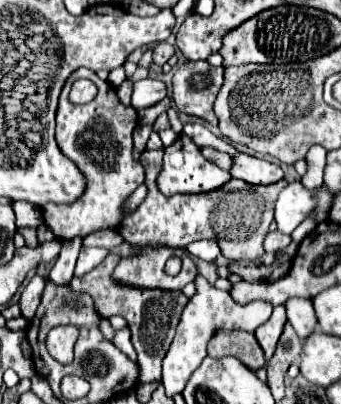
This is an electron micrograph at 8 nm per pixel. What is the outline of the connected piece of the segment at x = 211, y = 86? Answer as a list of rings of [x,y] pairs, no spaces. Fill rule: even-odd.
[[[188,61],[178,67],[172,77],[176,109],[216,125],[218,119],[212,105],[222,87],[222,73],[222,67],[212,67],[206,61]]]

